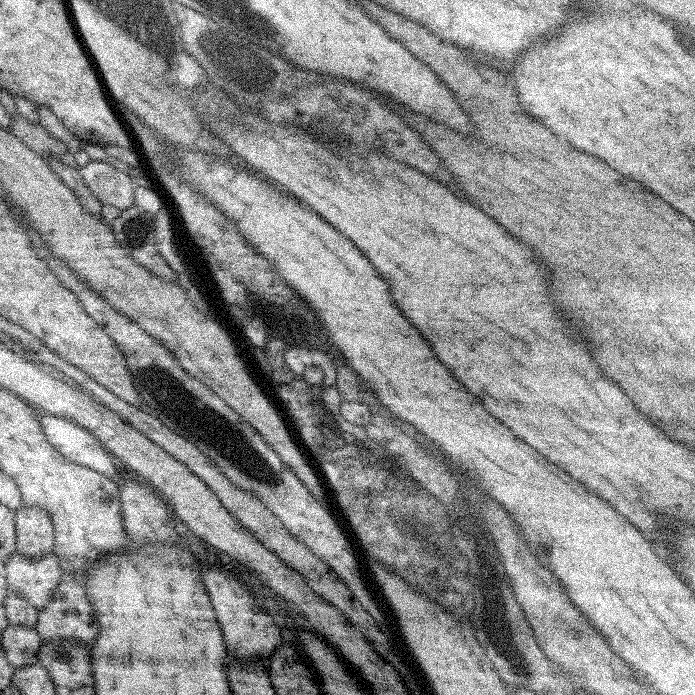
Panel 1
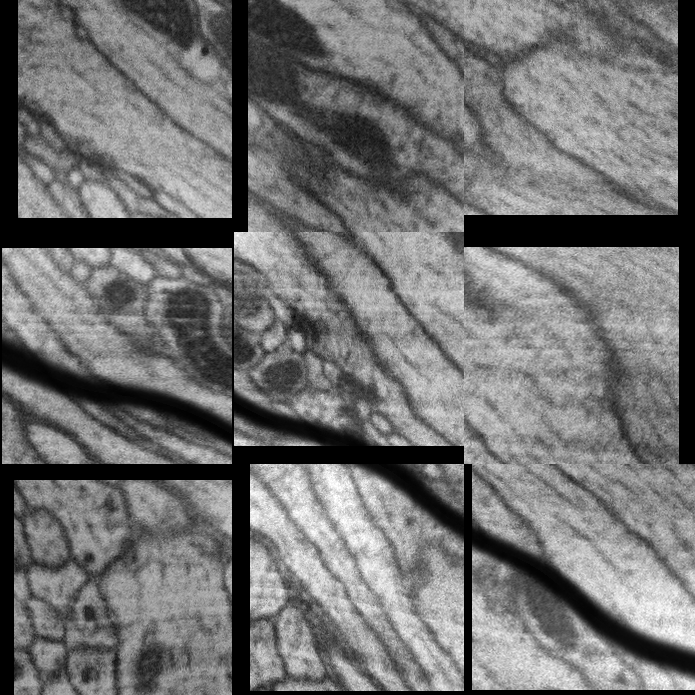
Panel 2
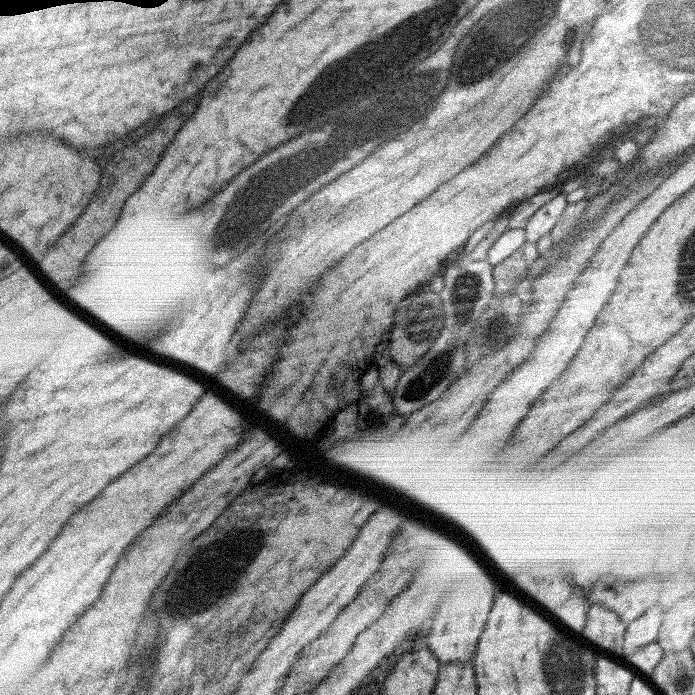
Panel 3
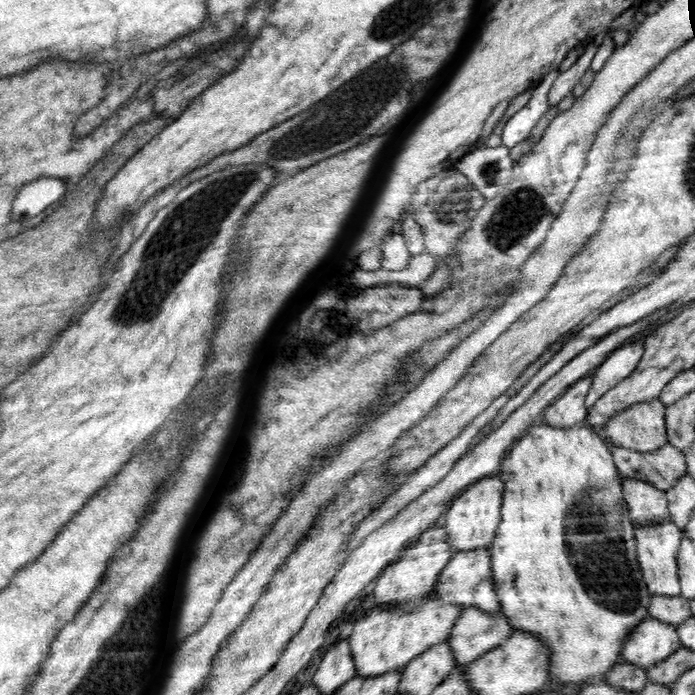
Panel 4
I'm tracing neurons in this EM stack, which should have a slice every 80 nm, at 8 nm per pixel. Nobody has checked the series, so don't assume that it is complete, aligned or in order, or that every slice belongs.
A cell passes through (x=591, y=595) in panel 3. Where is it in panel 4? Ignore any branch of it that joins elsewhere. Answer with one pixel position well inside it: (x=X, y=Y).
(x=658, y=470)

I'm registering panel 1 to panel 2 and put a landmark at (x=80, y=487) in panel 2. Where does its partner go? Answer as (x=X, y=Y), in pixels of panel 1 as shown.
(x=79, y=476)

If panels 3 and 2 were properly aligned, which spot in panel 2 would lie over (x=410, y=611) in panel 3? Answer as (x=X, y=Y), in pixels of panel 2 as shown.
(x=304, y=563)

